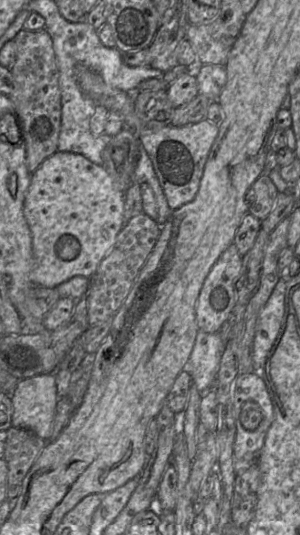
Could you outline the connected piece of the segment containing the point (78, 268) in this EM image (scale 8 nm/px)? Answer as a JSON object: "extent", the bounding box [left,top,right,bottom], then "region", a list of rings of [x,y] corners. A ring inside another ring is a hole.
{"extent":[24,151,125,287],"region":[[[56,151],[51,156],[46,158],[41,165],[32,173],[31,182],[26,192],[24,201],[24,215],[29,225],[32,240],[33,240],[33,267],[30,271],[30,280],[35,285],[45,287],[56,287],[73,276],[82,275],[90,277],[99,266],[104,257],[111,251],[116,237],[124,226],[124,202],[125,191],[121,190],[117,182],[107,172],[107,170],[100,164],[97,164],[82,154],[69,151]]]}

